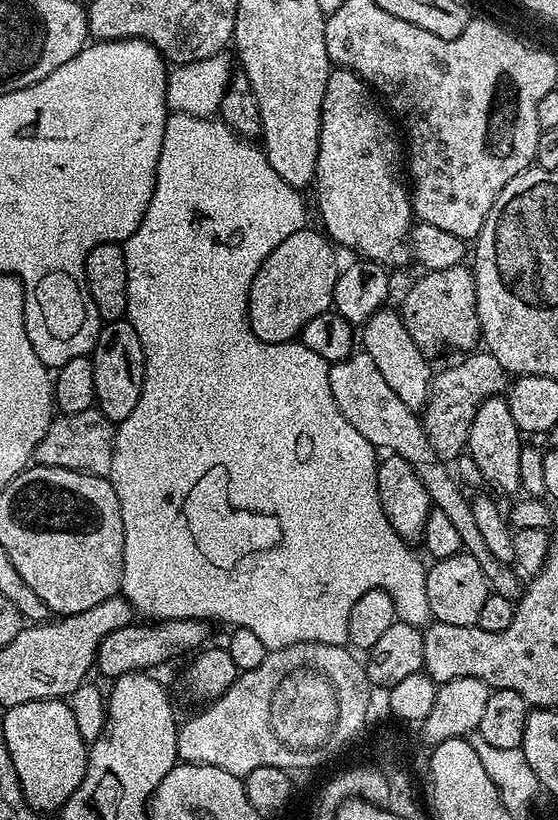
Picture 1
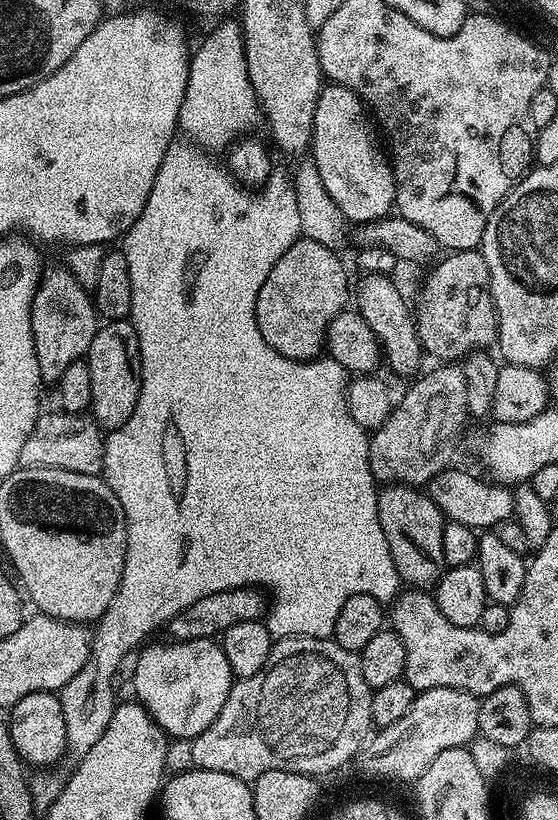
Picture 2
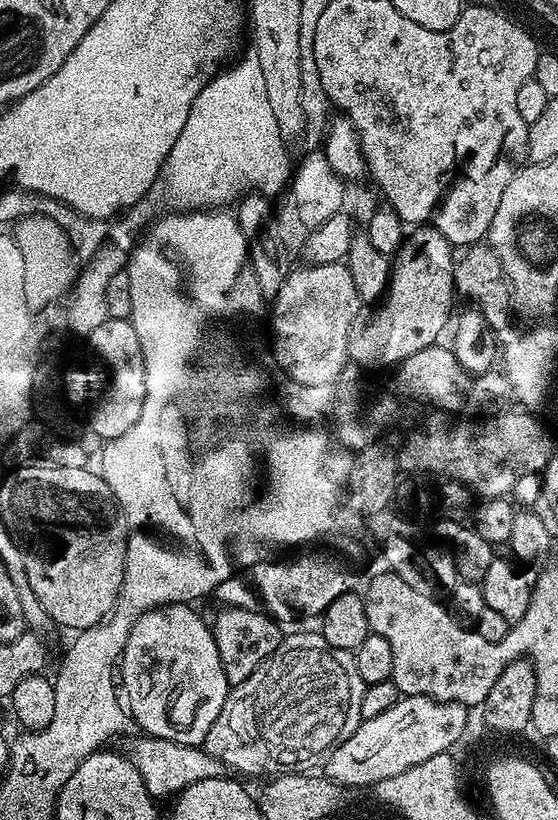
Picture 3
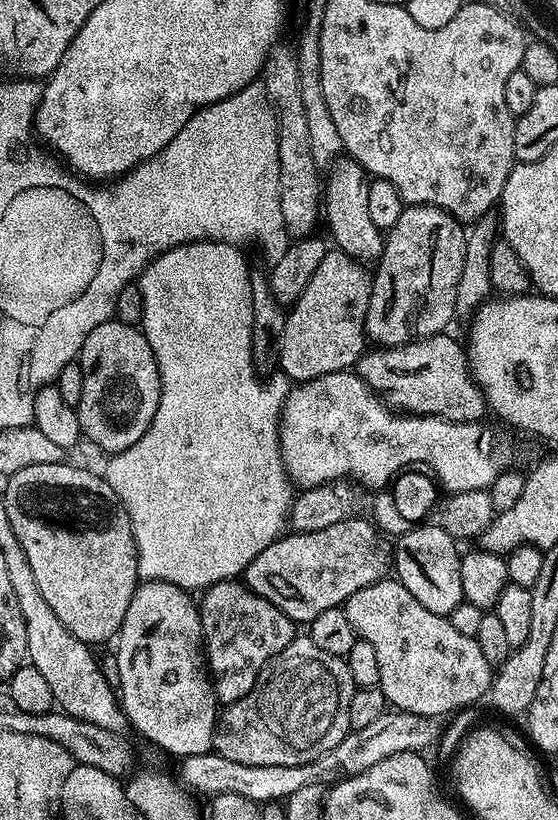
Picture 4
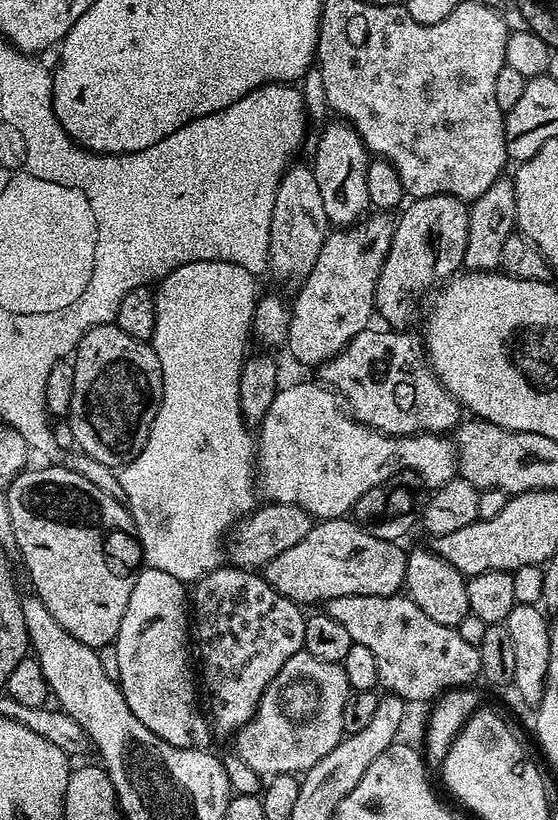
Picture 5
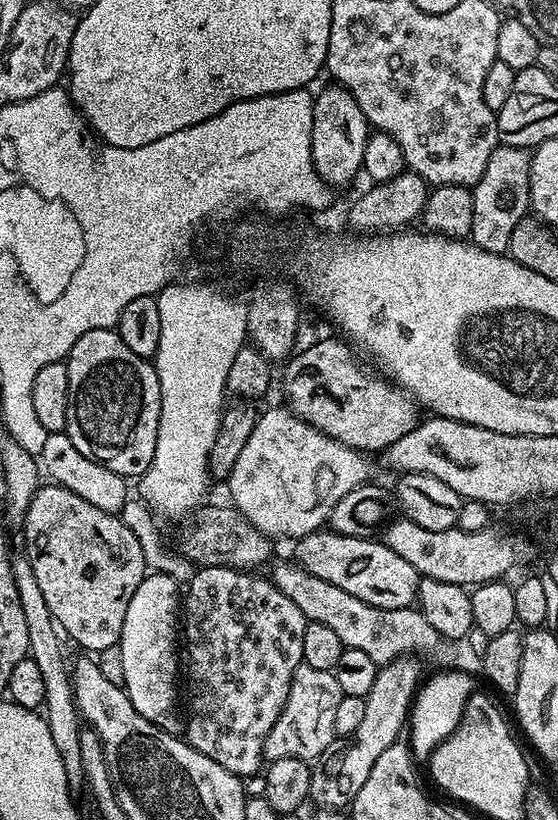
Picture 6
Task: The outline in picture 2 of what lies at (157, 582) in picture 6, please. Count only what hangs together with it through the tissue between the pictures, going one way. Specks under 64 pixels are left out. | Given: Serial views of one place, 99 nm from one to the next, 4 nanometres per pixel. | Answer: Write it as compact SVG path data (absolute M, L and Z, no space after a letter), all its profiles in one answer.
M212 638L177 640L168 642L165 648L151 644L139 649L140 657L137 658L136 669L132 672L132 688L136 691L135 699L144 705L147 712L156 719L156 725L163 728L169 737L181 736L184 742L191 742L195 736L205 732L210 722L218 718L222 706L226 706L226 698L234 683L230 662L226 662L223 647Z

